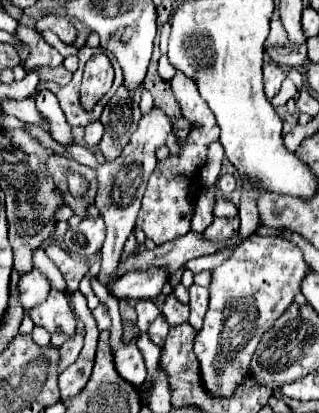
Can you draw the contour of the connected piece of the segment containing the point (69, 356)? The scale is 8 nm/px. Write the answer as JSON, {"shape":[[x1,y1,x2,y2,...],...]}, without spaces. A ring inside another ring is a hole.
{"shape":[[76,332,70,340,66,340,62,346,60,346,60,356,62,356,62,362,60,362,60,368,58,372,62,372,64,368,68,368,80,354,82,350,82,342,84,342,84,336,80,332]]}

